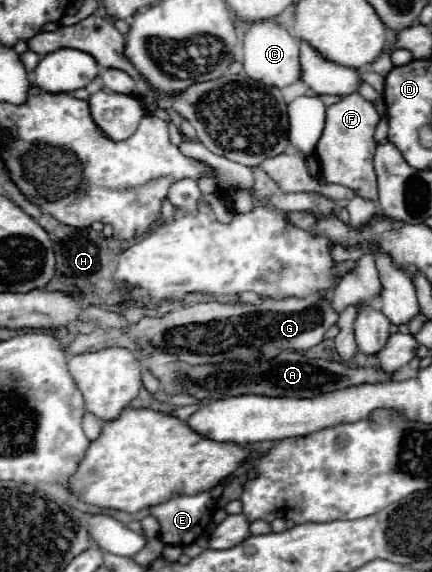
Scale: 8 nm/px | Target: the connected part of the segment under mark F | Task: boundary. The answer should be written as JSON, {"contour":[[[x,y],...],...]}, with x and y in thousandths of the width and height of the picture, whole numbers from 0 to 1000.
{"contour":[[[817,161],[794,168],[780,182],[757,189],[757,210],[748,234],[734,248],[729,273],[743,283],[748,315],[762,322],[789,322],[845,350],[873,353],[873,304],[863,297],[863,266],[868,266],[868,224],[877,217],[877,199],[868,185],[845,175],[836,164]]]}

